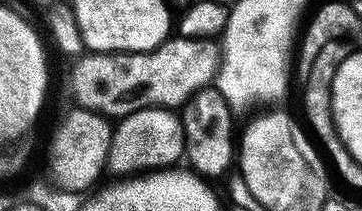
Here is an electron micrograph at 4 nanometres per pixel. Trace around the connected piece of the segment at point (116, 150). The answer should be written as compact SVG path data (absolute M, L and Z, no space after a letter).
M140 109L131 115L120 118L113 125L111 147L109 148L108 172L113 175L140 175L146 171L168 169L185 157L185 132L180 116L171 109Z

